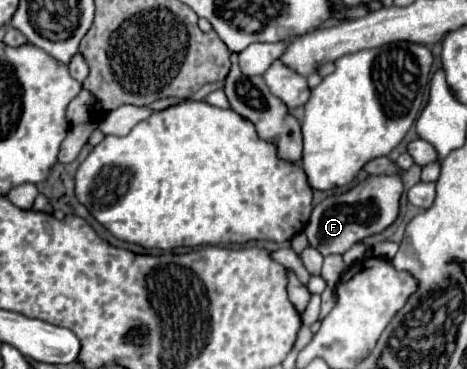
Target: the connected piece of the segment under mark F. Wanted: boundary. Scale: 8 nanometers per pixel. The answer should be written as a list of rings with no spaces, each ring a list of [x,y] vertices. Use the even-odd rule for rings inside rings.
[[[371,175],[353,189],[331,195],[323,199],[311,213],[311,219],[305,227],[309,245],[315,247],[323,257],[327,255],[343,255],[355,243],[385,231],[399,215],[399,201],[401,201],[403,185],[399,175]]]

